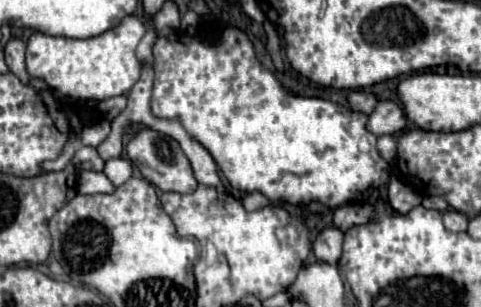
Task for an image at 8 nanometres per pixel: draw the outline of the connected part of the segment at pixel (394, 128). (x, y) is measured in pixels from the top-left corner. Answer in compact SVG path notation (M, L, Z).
M383 100L375 108L375 112L369 116L367 130L373 134L397 134L407 126L405 114L399 114L399 104L393 100Z

